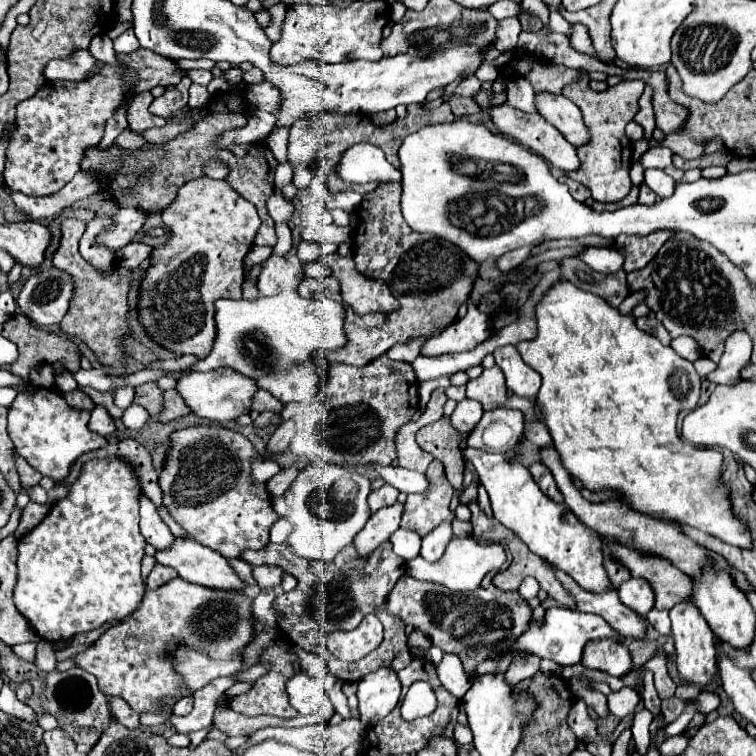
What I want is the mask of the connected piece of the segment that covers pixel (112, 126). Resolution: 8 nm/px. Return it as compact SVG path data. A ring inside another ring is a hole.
M130 100L126 102L126 106L122 106L122 108L118 108L116 110L116 114L106 122L106 132L104 132L104 138L102 138L102 142L100 142L100 146L98 146L98 150L106 150L112 142L114 142L114 138L122 132L122 130L126 130L128 128L128 122L126 122L126 108L128 108L128 104L130 104Z

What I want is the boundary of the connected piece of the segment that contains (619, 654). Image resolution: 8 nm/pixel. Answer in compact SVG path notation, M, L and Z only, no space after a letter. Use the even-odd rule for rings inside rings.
M618 640L590 642L590 646L586 646L582 664L590 670L600 670L608 676L618 676L618 678L622 678L634 670L632 656L630 656L626 644L622 644Z

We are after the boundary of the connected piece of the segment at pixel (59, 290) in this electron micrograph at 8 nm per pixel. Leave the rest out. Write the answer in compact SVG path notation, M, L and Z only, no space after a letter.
M52 266L30 276L18 294L18 306L38 326L60 324L74 296L72 276Z

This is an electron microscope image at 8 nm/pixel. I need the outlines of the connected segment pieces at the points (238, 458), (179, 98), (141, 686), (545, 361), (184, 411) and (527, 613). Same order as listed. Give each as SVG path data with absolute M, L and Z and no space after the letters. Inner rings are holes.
M204 424L170 434L170 450L166 452L166 462L158 478L158 484L164 492L164 506L194 540L206 542L206 546L226 558L238 558L246 548L258 550L260 546L266 546L270 542L270 528L280 518L272 508L272 496L268 494L266 484L250 482L252 460L258 456L258 450L248 438L224 426Z
M184 74L180 84L174 86L174 90L166 90L162 96L154 98L150 104L150 112L162 118L172 118L176 112L184 110L188 106L188 88L192 80Z
M174 578L166 586L160 586L158 590L148 590L140 606L134 610L134 614L130 614L124 622L116 622L90 648L72 656L72 660L78 668L96 676L102 692L124 698L132 710L142 714L146 710L154 710L160 698L166 696L182 698L192 694L190 690L180 686L182 680L172 668L174 644L196 646L202 652L210 654L212 658L230 658L230 654L244 650L252 638L250 606L252 606L252 598L246 594L226 594L224 590L206 590L204 586L194 586L190 582L182 582L180 578Z
M556 282L548 288L548 292L544 294L542 302L536 306L536 322L538 322L538 336L532 342L520 342L518 344L518 352L522 356L522 360L532 366L536 372L540 372L542 376L542 388L538 392L538 404L544 412L544 424L548 426L554 446L562 458L562 464L566 466L566 470L580 478L582 484L592 490L592 492L616 492L618 500L624 502L628 508L642 512L650 518L656 520L664 520L664 522L674 522L674 524L688 524L696 530L702 530L706 534L712 534L716 538L720 538L726 544L738 546L738 548L752 548L752 536L750 536L750 528L746 526L746 520L742 520L738 514L734 514L732 510L732 498L730 498L730 490L726 490L726 484L722 482L722 454L718 450L708 450L708 448L696 448L694 444L684 444L676 432L676 420L680 410L694 410L698 406L698 398L700 398L700 386L702 380L694 370L694 364L680 358L670 346L660 344L658 338L642 332L636 328L634 318L632 316L622 316L618 310L614 310L612 306L606 306L606 302L602 302L602 298L584 292L580 288L576 288L570 282Z
M175 389L168 390L164 394L164 398L166 398L166 408L164 408L164 412L160 416L156 416L156 420L166 422L166 420L180 418L180 416L188 416L192 412Z
M496 570L486 574L482 586L478 590L466 592L464 596L446 596L446 586L404 576L388 596L386 610L398 614L404 624L410 622L416 630L428 634L434 646L438 646L444 654L458 656L466 674L472 674L482 660L490 658L490 654L506 650L532 618L530 604L518 592L506 592L492 584L494 574ZM502 610L506 610L506 622Z

